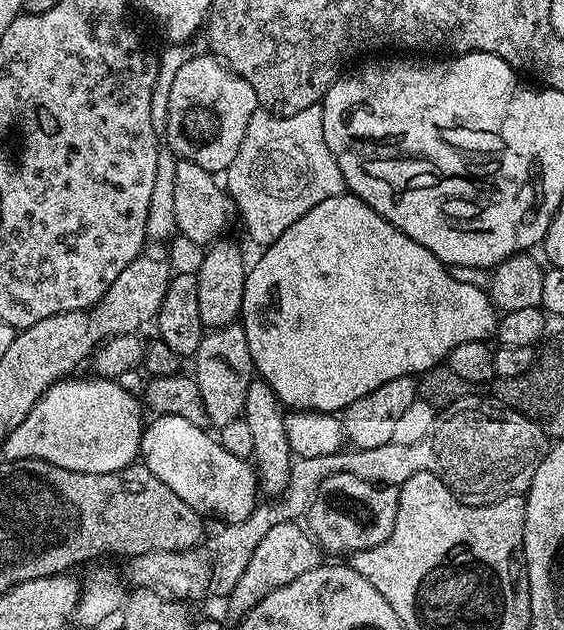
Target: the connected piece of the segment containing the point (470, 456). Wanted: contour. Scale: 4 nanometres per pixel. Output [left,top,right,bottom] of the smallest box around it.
[125,397,548,597]

